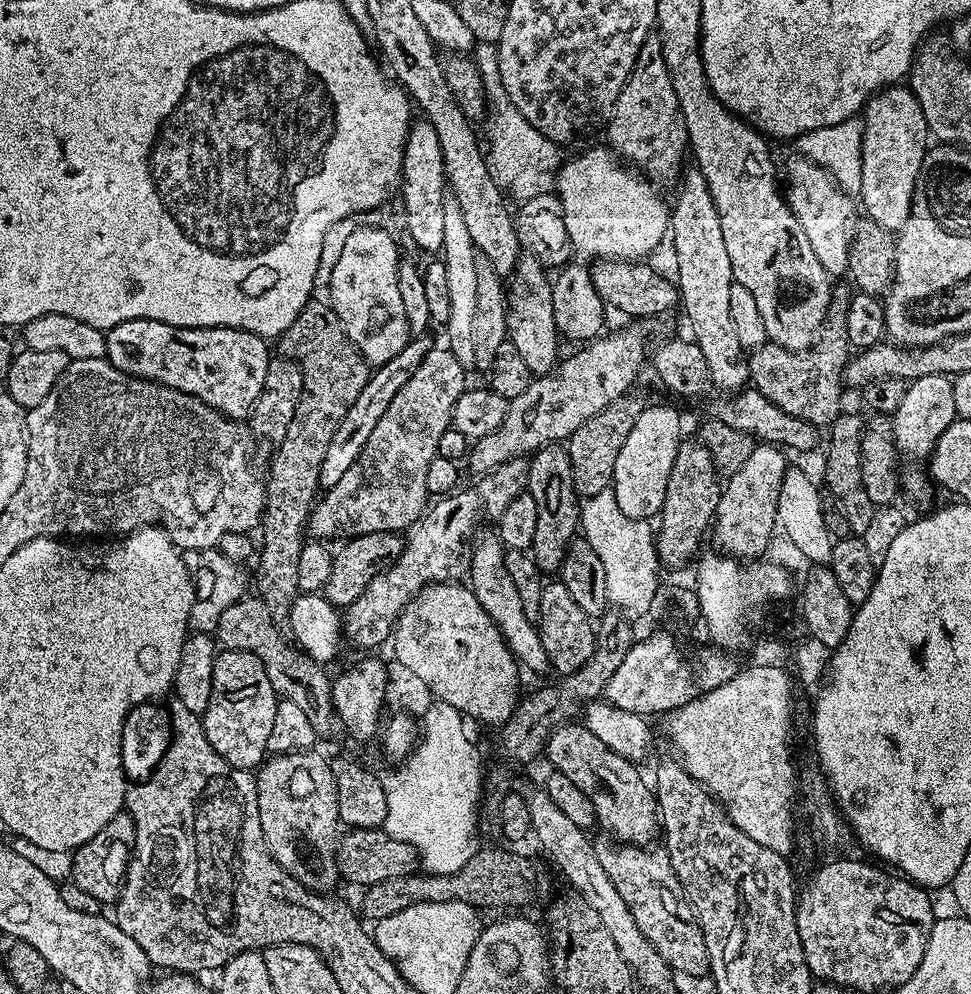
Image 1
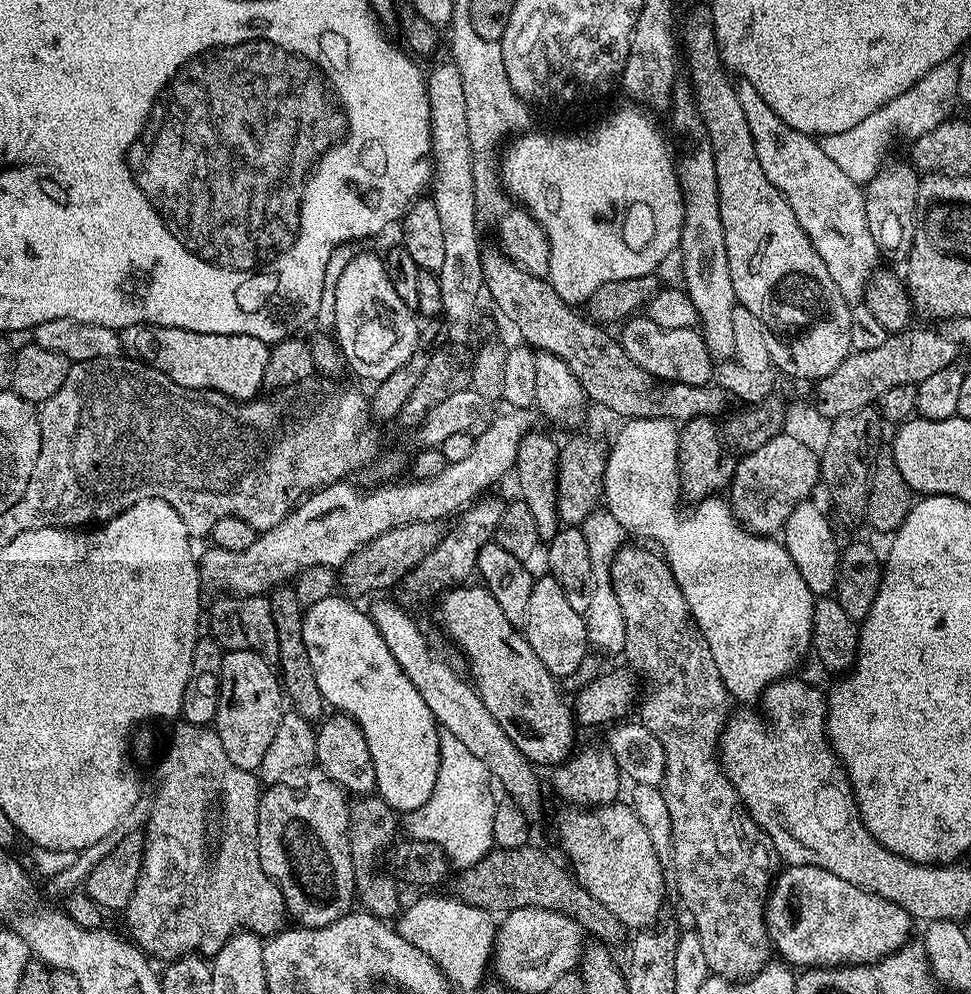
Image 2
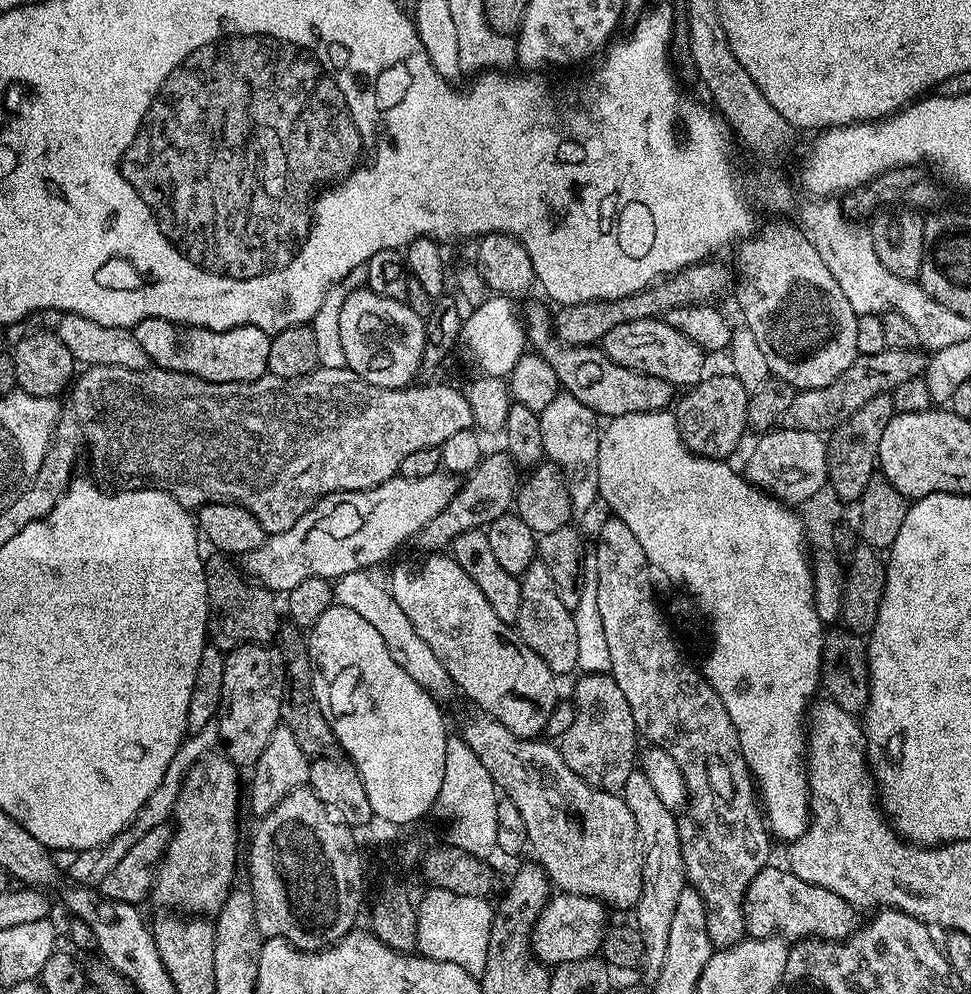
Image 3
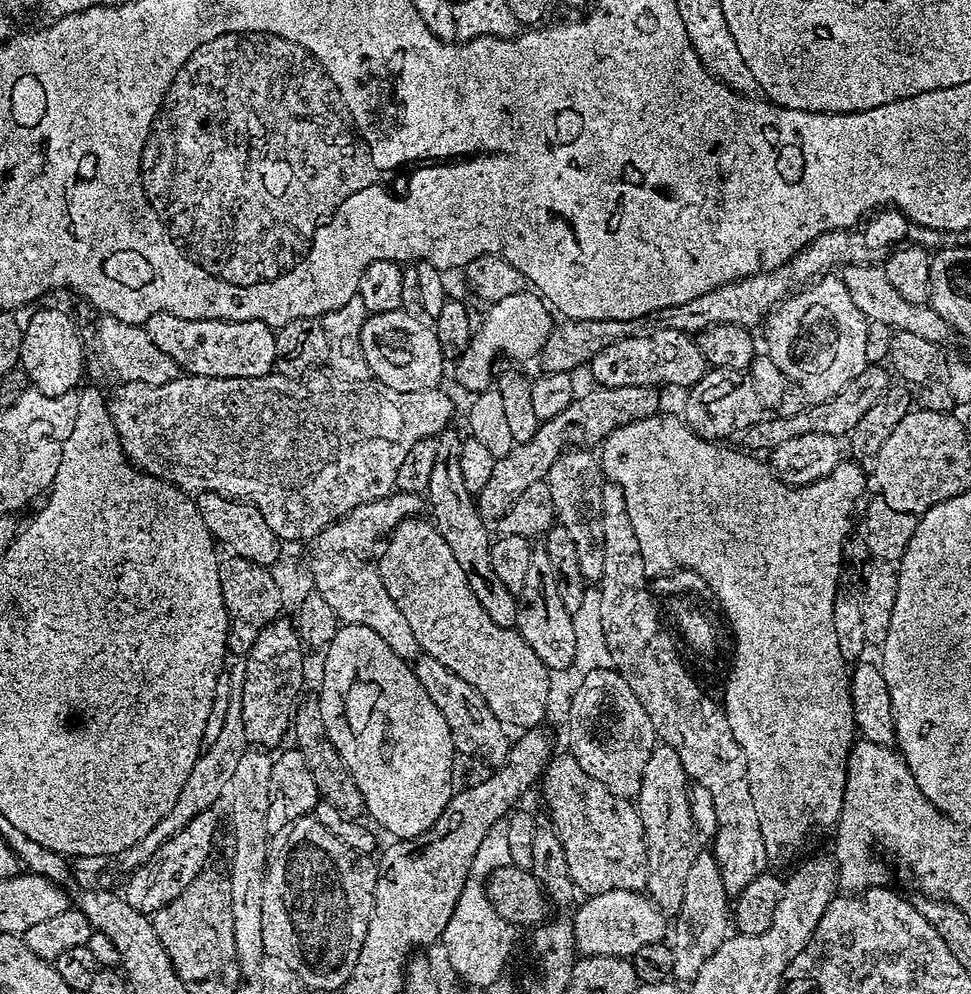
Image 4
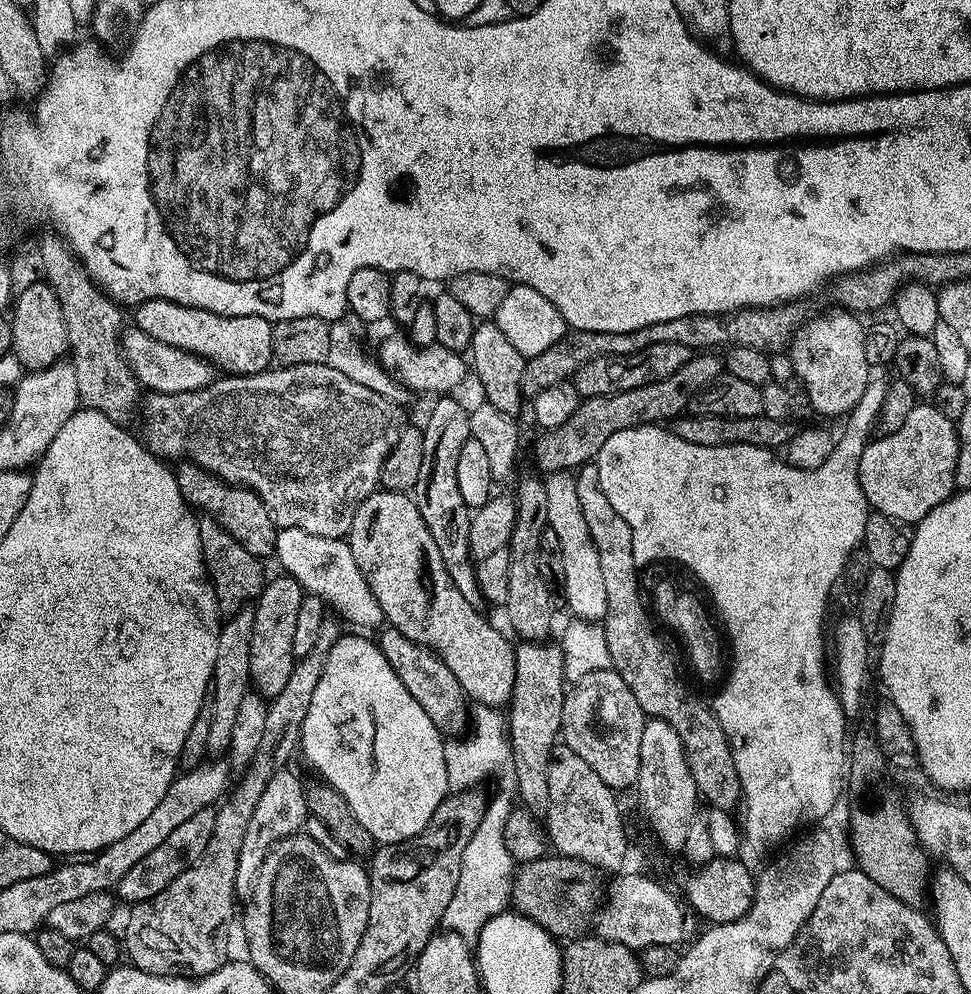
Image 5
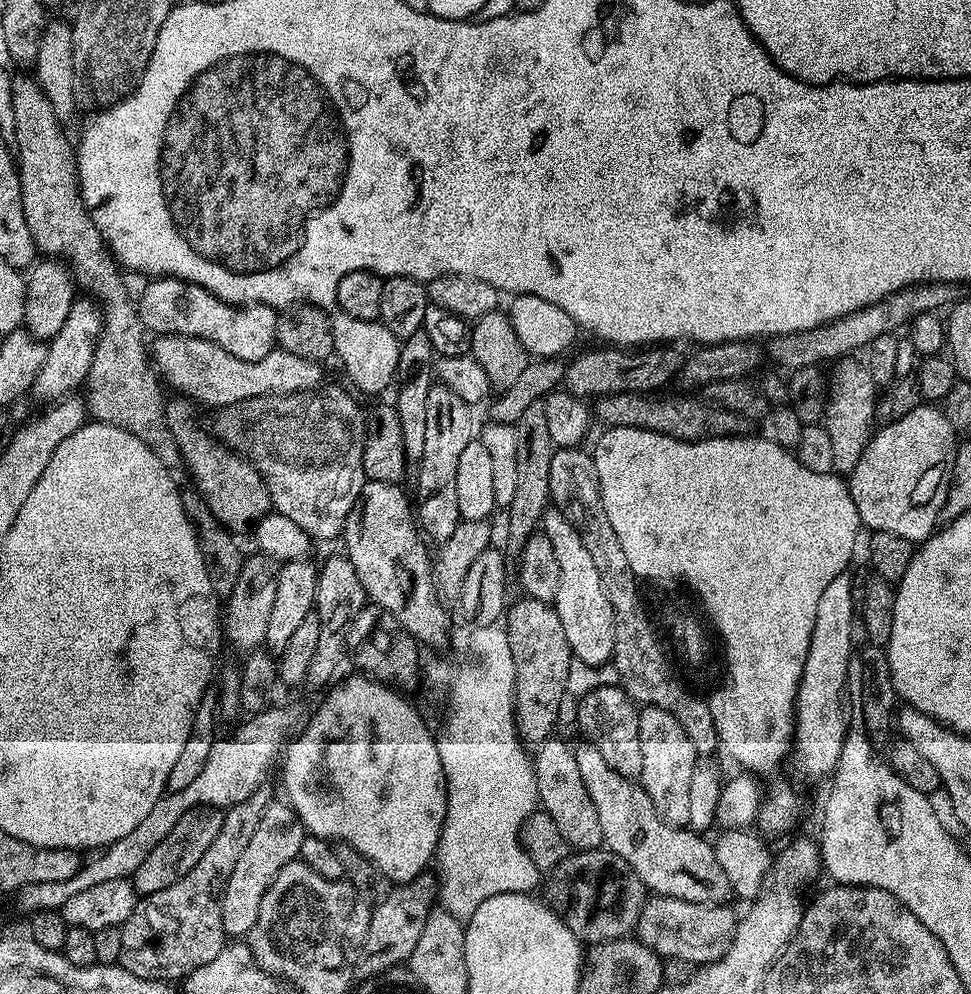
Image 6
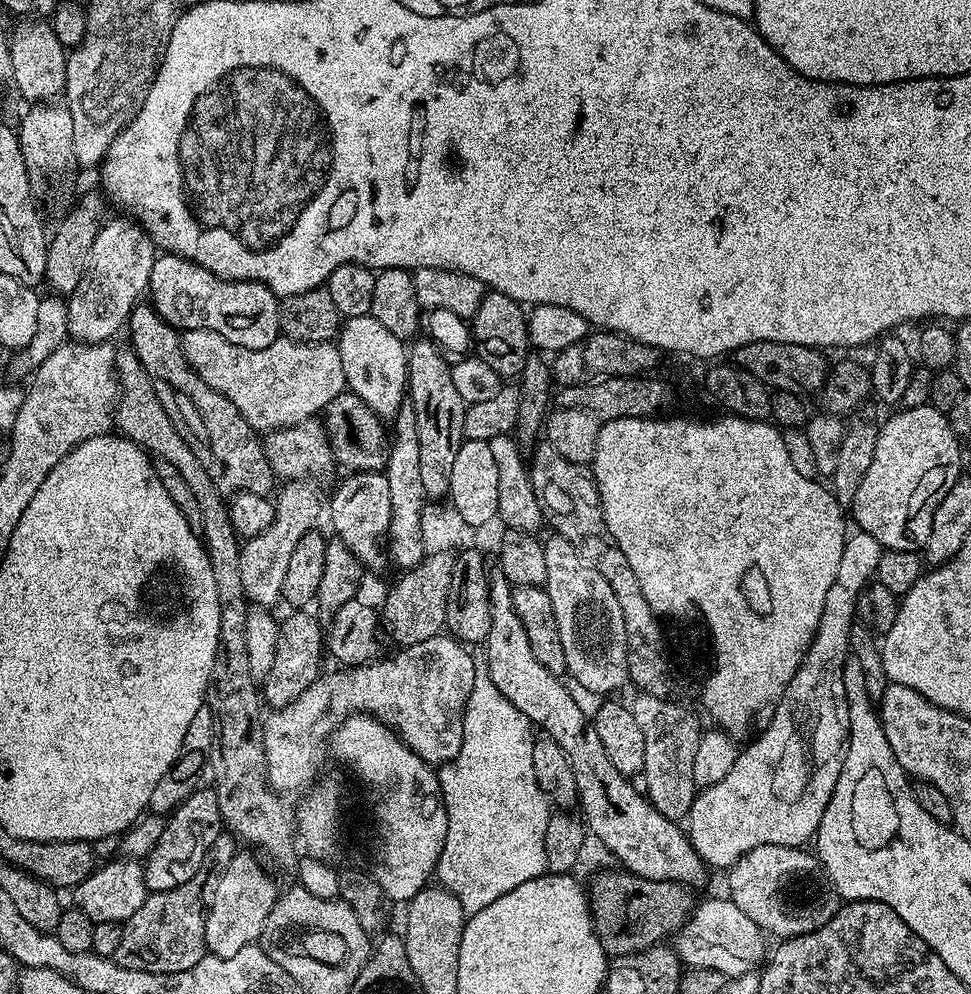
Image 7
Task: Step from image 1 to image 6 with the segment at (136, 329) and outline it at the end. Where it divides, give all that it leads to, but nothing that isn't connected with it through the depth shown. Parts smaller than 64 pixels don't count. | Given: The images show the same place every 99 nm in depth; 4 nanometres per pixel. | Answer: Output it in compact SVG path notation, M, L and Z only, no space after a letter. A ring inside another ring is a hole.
M161 276L147 281L138 296L140 321L149 333L162 336L193 336L214 342L246 362L258 362L277 347L277 309L265 304L227 304L197 284L173 276Z

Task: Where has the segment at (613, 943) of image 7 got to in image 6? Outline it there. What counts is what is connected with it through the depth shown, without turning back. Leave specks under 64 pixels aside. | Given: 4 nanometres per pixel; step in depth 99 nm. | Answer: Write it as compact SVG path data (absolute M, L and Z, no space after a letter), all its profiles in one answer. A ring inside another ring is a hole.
M604 846L573 851L558 867L552 869L547 880L547 903L584 946L605 944L611 940L631 937L644 912L644 901L650 896L648 889L638 878L638 874L634 874L634 870L630 870L630 866L626 866L626 862L618 858L618 854L608 851Z

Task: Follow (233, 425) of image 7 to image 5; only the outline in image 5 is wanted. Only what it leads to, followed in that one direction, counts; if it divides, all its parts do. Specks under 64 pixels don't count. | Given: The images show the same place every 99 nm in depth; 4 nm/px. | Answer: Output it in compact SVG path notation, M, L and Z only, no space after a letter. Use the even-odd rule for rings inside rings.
M180 462L174 468L178 490L182 490L182 498L188 507L197 513L214 518L230 538L238 542L238 546L246 546L250 554L258 558L271 557L276 551L276 533L278 531L275 522L270 518L262 498L258 498L256 492L249 488L242 488L238 484L228 484L220 480L214 474L210 474L202 466L191 462Z

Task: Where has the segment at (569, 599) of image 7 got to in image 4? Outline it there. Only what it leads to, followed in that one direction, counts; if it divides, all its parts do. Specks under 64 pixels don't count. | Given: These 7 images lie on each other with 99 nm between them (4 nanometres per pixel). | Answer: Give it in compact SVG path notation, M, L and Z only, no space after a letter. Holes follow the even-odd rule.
M573 446L565 450L550 466L546 477L548 497L554 502L555 523L561 524L574 541L575 553L578 558L578 570L584 575L585 581L599 582L602 578L602 542L600 541L600 498L602 487L602 469L600 461L592 456L587 447Z

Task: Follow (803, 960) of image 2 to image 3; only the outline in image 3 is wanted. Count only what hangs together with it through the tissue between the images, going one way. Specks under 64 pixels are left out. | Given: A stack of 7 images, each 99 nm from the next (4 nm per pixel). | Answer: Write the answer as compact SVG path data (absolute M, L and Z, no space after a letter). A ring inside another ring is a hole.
M764 868L744 891L744 931L749 937L766 940L779 934L792 942L809 938L844 940L857 931L856 905L834 894L834 890L802 882L802 878L798 878L790 870L781 868Z

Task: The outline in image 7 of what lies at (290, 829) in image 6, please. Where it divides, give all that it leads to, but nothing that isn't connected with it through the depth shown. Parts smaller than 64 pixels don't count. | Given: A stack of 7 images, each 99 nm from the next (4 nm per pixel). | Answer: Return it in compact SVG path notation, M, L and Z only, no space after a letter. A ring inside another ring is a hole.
M248 850L237 851L236 857L223 865L224 873L217 878L206 904L204 947L211 955L222 958L230 958L230 954L238 954L238 950L259 941L278 895L271 874L251 856L251 851L244 851Z

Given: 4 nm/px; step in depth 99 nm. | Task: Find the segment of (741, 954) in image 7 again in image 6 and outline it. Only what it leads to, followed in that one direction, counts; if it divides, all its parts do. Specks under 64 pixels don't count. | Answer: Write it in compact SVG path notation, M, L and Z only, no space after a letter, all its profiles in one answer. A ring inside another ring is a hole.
M653 895L644 901L644 912L636 924L635 935L643 944L650 946L650 950L654 950L662 958L669 960L682 958L693 966L703 966L712 964L724 957L724 951L730 946L732 936L736 933L737 919L737 913L732 913L724 904L695 904L694 902L679 900L673 896Z

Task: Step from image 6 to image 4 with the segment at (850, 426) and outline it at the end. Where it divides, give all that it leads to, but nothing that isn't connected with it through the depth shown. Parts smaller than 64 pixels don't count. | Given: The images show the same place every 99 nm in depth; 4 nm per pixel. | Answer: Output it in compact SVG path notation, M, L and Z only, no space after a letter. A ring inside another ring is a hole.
M836 274L821 275L820 284L809 283L785 296L768 313L762 324L764 336L768 339L766 355L772 359L774 366L778 366L778 370L782 370L784 377L795 387L797 384L812 402L834 398L852 378L869 365L866 358L866 326L869 321L862 310L854 306L854 298L850 298L850 290L846 290L843 279L839 275L832 275Z

